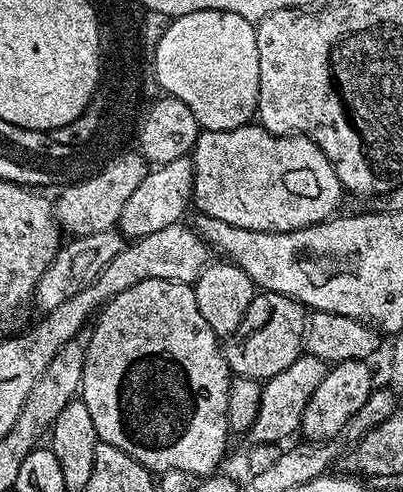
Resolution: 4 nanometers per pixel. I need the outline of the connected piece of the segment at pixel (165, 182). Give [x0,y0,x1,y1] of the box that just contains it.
[117,156,194,239]

